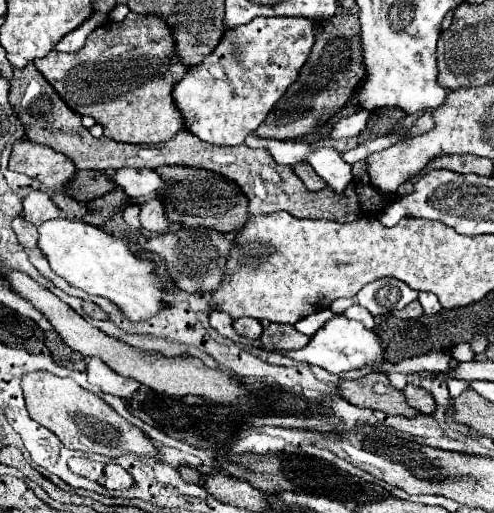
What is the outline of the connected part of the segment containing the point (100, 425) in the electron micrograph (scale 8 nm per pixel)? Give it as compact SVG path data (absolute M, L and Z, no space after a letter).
M35 371L23 377L21 387L25 393L29 415L47 429L51 429L67 449L99 453L111 459L133 453L137 457L153 457L161 461L159 449L139 427L131 425L99 395L83 389L73 379L61 379L47 371Z

